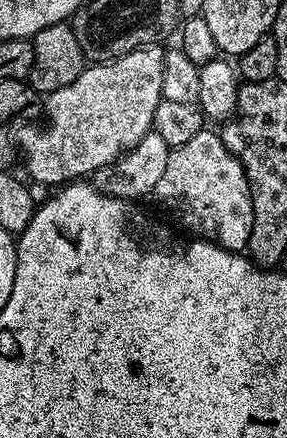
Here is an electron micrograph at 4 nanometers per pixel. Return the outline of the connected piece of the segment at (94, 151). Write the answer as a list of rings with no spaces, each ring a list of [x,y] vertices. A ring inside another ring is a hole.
[[[144,45],[142,49],[129,51],[124,57],[118,57],[115,61],[88,64],[86,68],[84,68],[83,73],[77,75],[77,79],[73,79],[73,83],[69,83],[69,87],[61,87],[61,91],[53,91],[49,94],[46,98],[47,122],[44,123],[43,129],[35,129],[32,133],[27,133],[23,137],[23,151],[21,147],[21,157],[23,153],[23,161],[27,164],[28,175],[39,185],[55,185],[54,187],[62,187],[80,179],[90,178],[98,169],[104,169],[107,165],[111,165],[118,157],[123,156],[128,149],[133,148],[147,133],[152,132],[151,124],[153,123],[153,111],[157,111],[160,101],[163,100],[163,92],[161,91],[163,55],[164,50],[160,48],[159,45]]]

